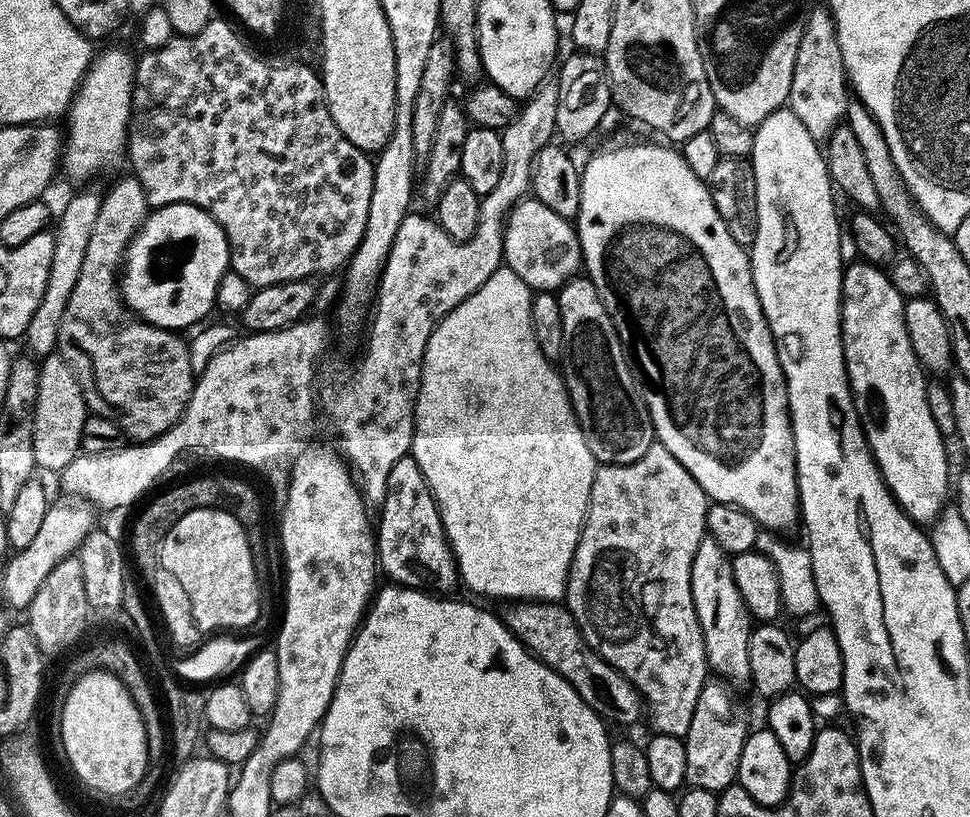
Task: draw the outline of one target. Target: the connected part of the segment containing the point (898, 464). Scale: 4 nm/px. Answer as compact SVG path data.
M857 262L849 263L844 269L844 303L842 305L842 323L844 325L844 361L848 367L848 383L852 390L852 398L856 401L856 412L860 416L860 424L864 428L864 436L868 440L868 449L872 451L872 456L876 460L880 473L888 483L888 488L894 494L894 498L903 508L915 524L921 526L935 525L945 511L948 500L948 452L944 449L946 439L939 433L937 423L934 422L933 415L930 414L930 405L927 401L927 388L929 377L926 369L914 352L911 345L910 334L907 332L906 314L904 313L905 299L902 294L892 285L891 275L883 267L876 267L873 264Z

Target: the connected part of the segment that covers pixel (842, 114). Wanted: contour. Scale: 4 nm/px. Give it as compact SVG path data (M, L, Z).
M827 7L815 8L808 12L808 25L804 27L802 34L798 63L794 65L794 86L790 90L788 104L798 122L802 122L806 130L810 130L812 137L817 142L826 142L834 135L836 129L847 121L850 81L838 42L836 19Z

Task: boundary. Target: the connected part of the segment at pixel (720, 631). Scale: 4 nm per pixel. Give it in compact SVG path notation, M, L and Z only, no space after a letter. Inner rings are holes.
M706 538L702 546L698 546L698 554L694 558L692 589L698 622L706 642L709 669L715 675L717 672L720 675L717 677L723 678L729 685L747 685L752 678L750 638L754 631L754 621L748 615L746 602L742 602L742 594L738 594L738 582L734 582L730 556L716 540Z

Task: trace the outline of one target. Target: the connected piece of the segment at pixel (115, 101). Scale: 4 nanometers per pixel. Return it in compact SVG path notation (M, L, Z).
M112 48L95 57L66 113L66 143L62 148L62 172L84 186L88 176L116 164L126 156L132 126L132 95L136 89L137 61L124 48Z

